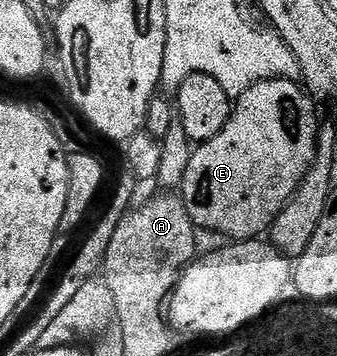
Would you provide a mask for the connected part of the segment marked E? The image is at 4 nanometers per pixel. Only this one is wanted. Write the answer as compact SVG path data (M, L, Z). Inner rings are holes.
M264 80L255 86L251 86L251 90L247 90L241 96L236 97L233 113L229 116L227 126L223 126L223 130L219 130L219 134L215 134L215 138L211 138L206 144L200 145L194 151L191 162L187 166L187 174L179 189L179 197L185 204L186 212L198 229L206 228L209 232L218 232L221 236L229 236L225 238L230 241L240 242L260 237L272 225L273 219L281 213L285 203L293 197L299 182L303 182L307 170L313 165L313 160L317 157L318 129L315 124L313 128L313 107L315 107L314 101L306 95L302 85L291 80Z

